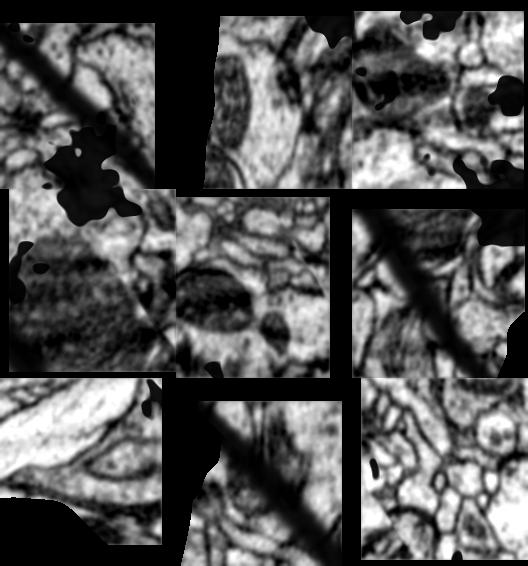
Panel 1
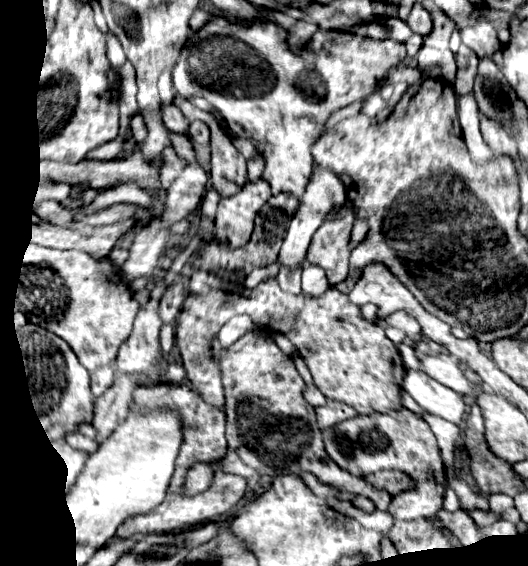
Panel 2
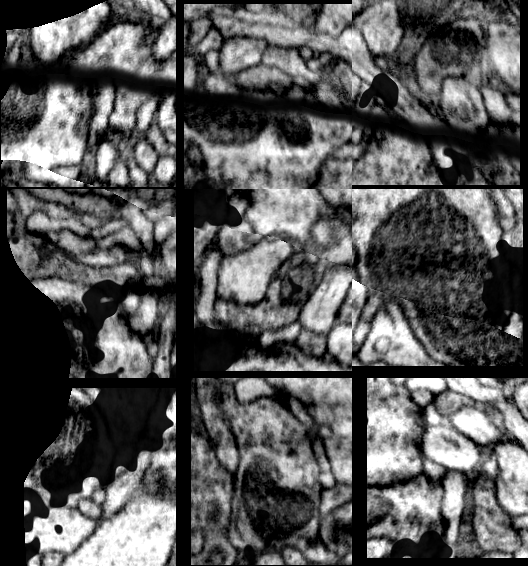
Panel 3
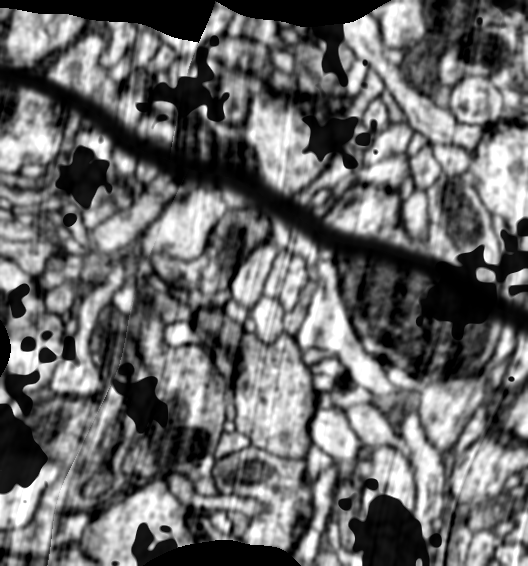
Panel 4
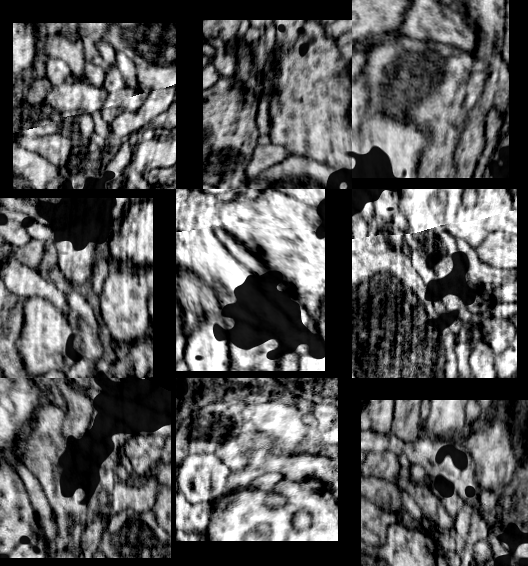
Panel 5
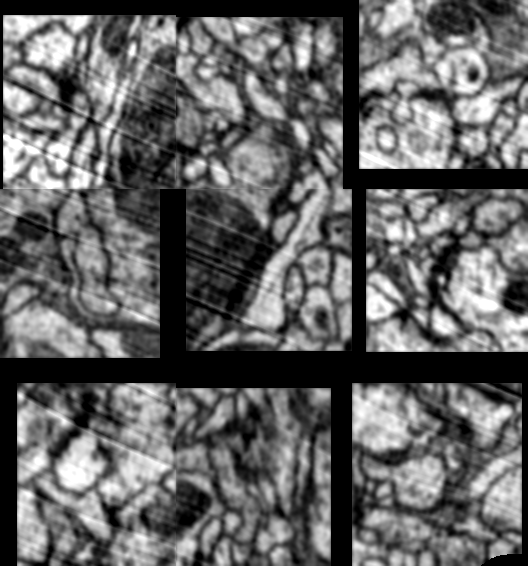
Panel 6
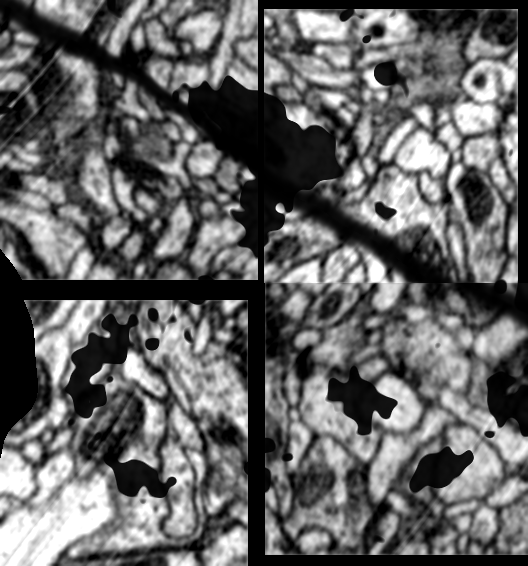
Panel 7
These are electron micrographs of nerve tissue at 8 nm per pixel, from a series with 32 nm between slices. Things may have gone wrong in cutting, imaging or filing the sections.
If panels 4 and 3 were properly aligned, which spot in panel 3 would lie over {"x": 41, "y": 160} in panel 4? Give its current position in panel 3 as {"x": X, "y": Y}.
{"x": 69, "y": 161}

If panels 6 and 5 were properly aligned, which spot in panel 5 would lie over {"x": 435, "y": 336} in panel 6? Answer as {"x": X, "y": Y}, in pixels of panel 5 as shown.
{"x": 225, "y": 197}

